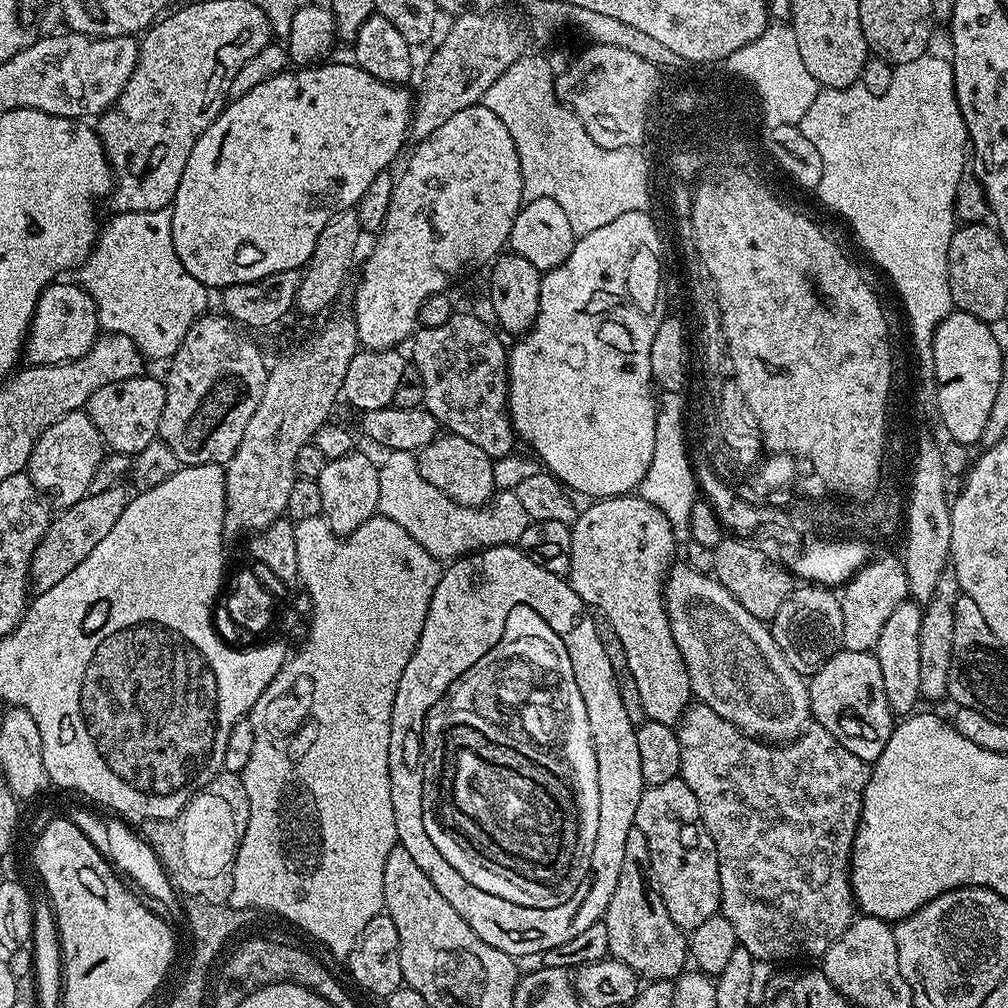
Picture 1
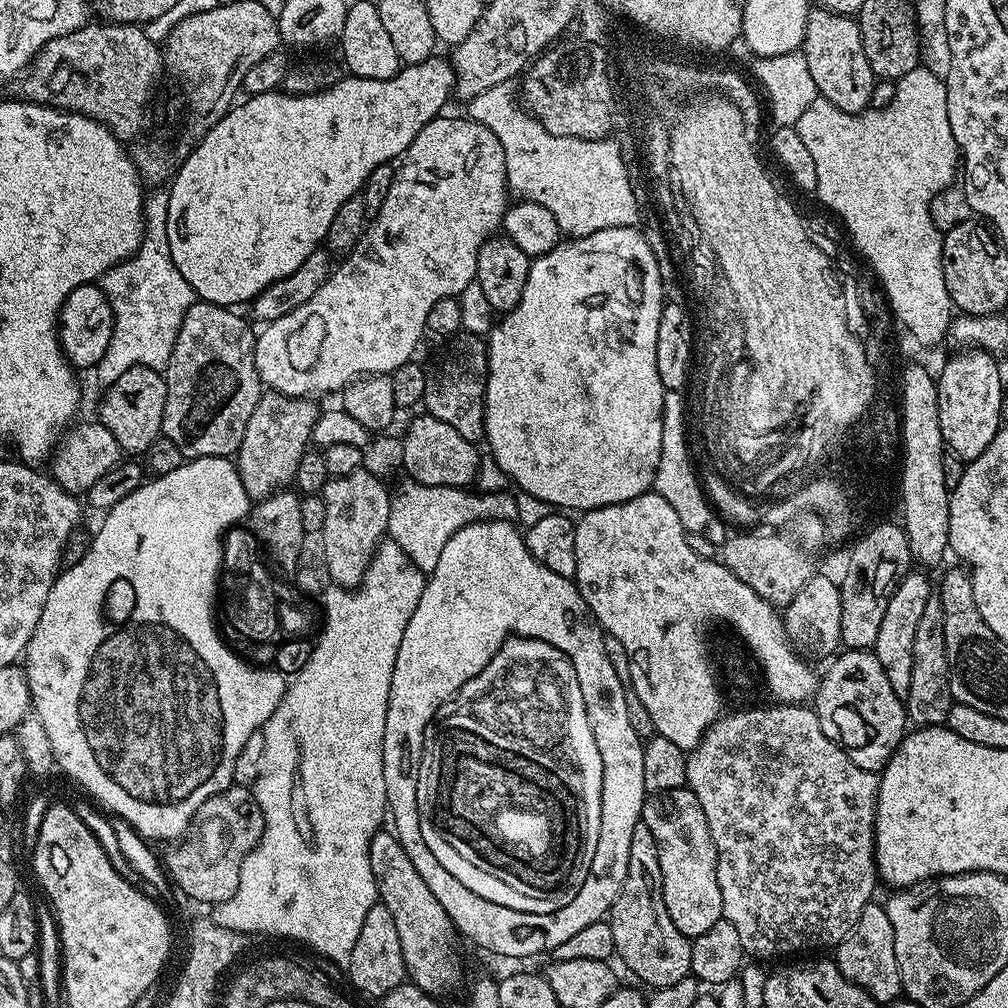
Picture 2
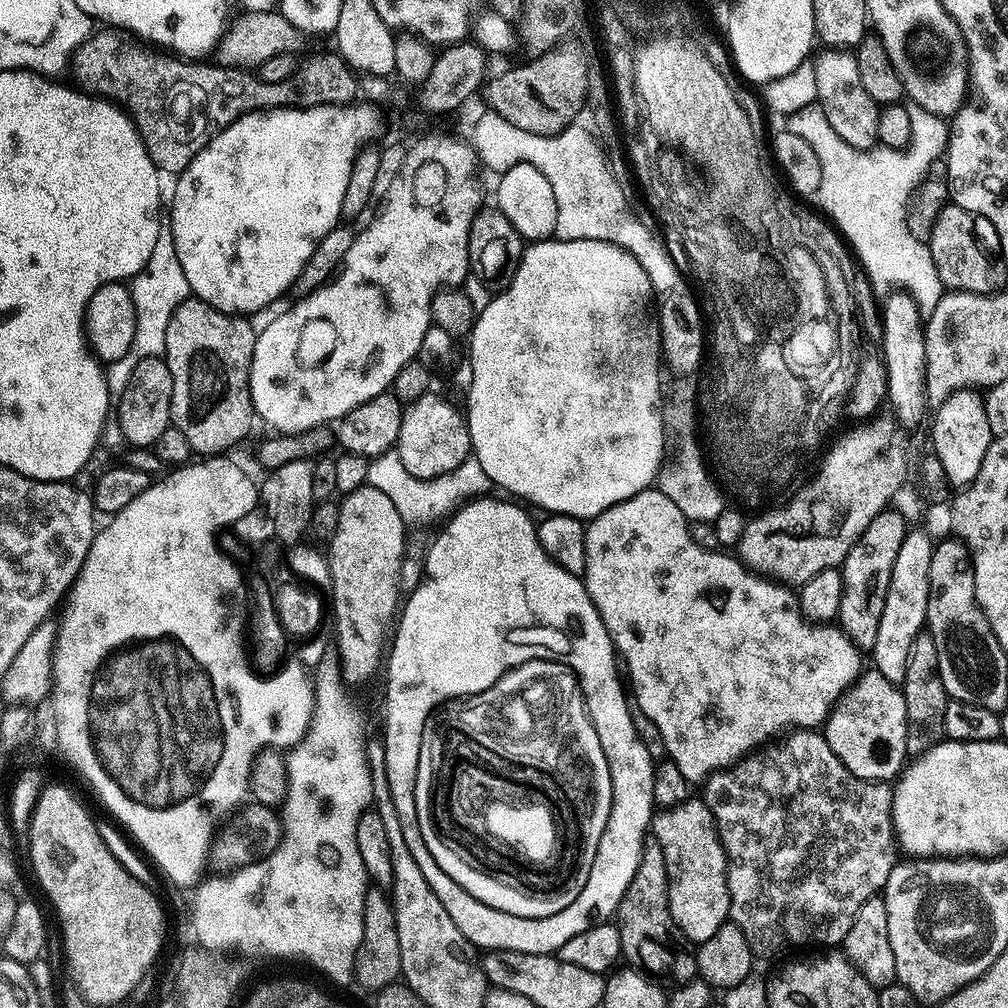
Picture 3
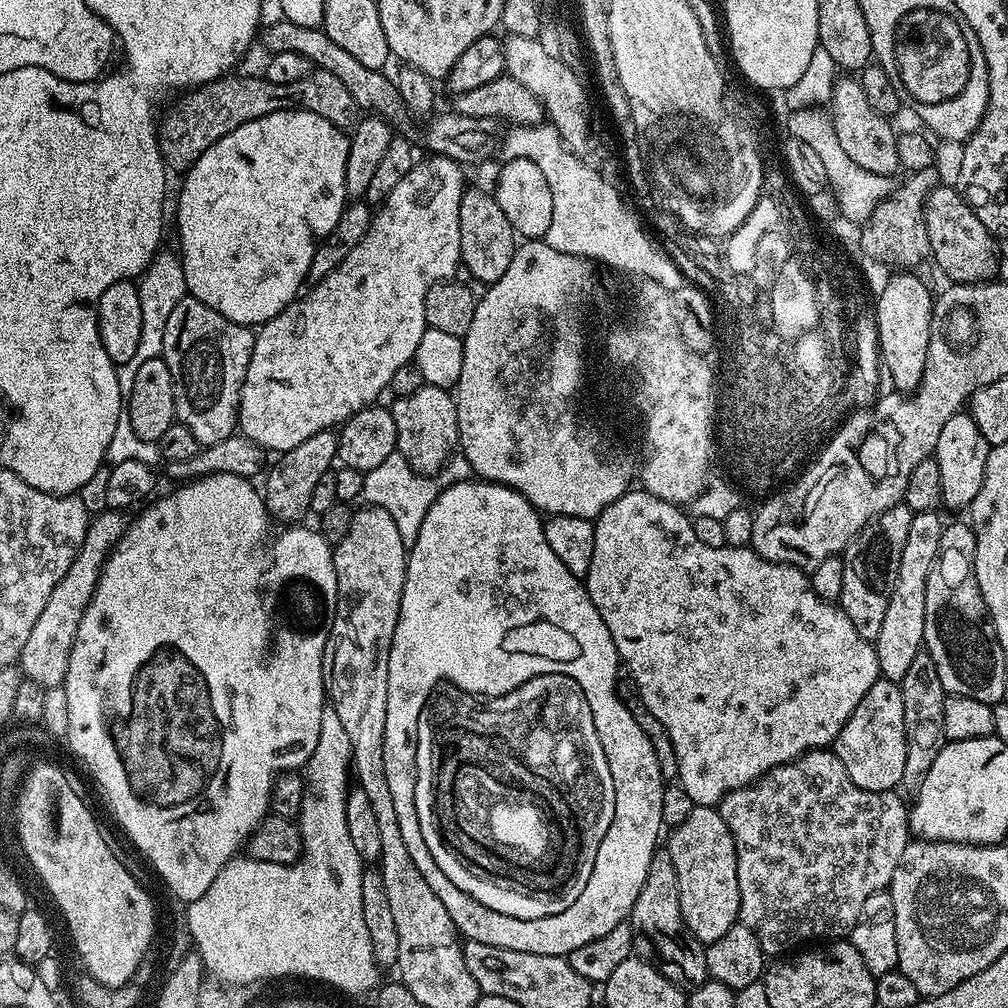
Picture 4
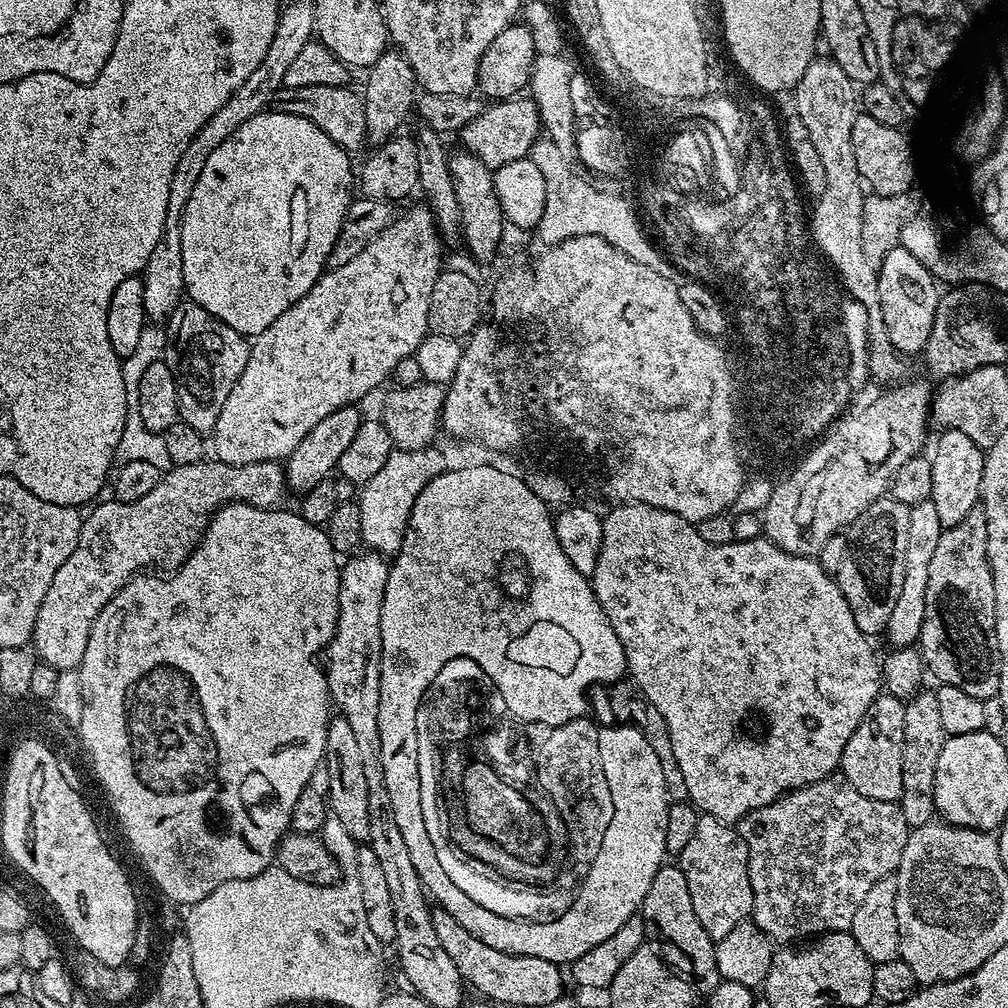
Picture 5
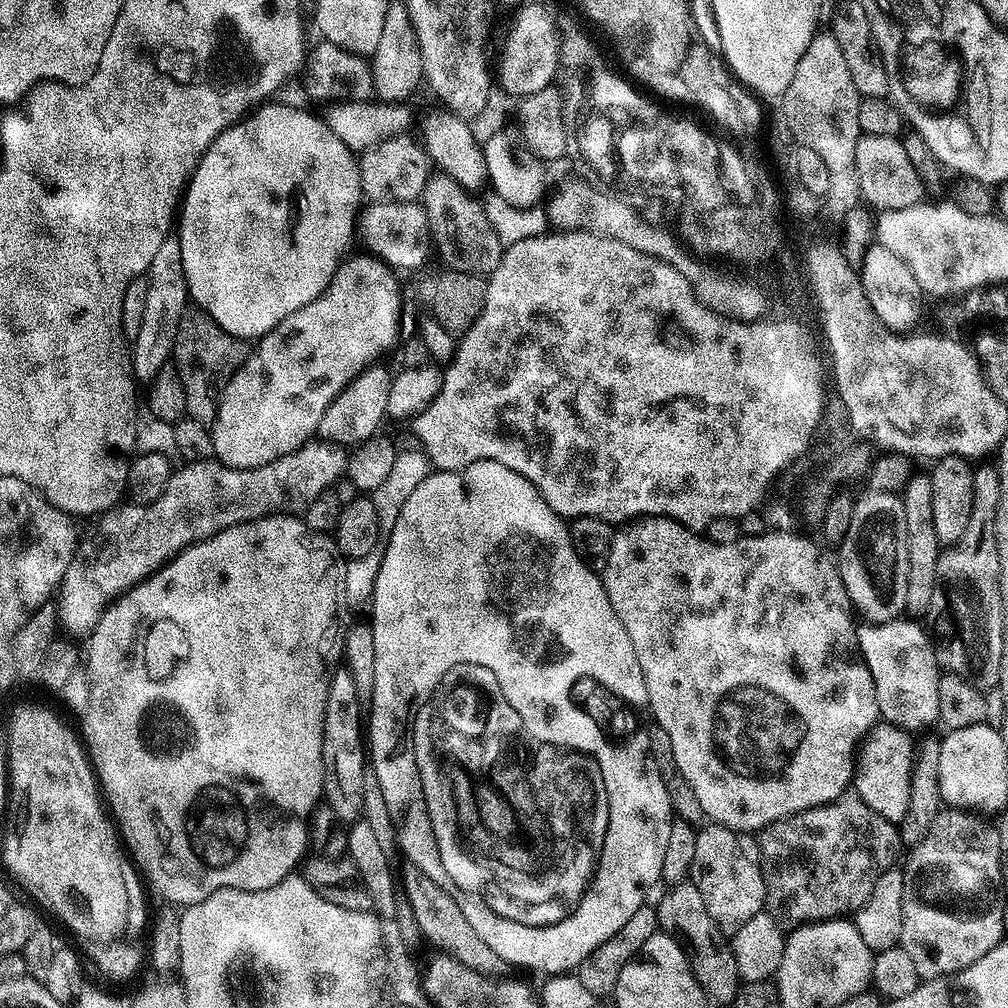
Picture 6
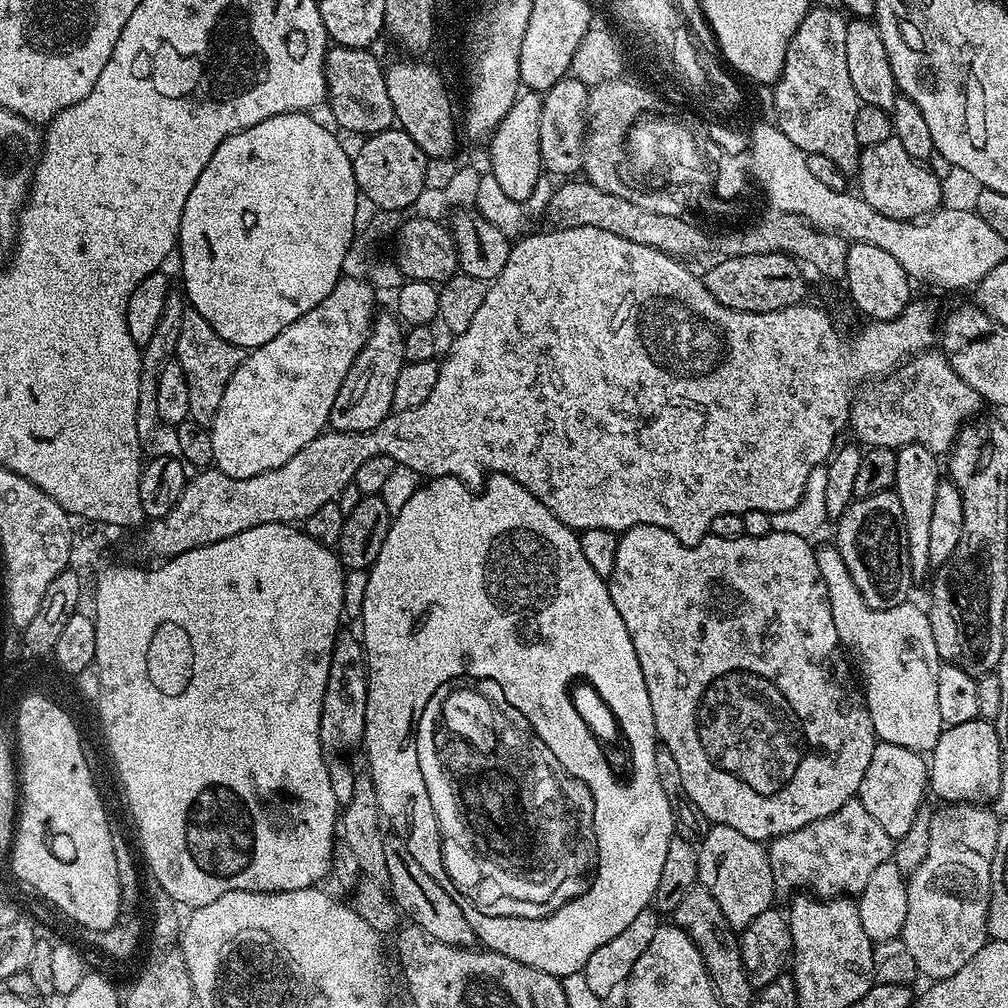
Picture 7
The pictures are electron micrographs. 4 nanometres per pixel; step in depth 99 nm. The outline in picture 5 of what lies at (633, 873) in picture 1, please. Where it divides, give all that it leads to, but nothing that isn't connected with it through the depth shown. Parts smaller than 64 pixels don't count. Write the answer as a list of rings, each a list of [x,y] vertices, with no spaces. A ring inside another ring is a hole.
[[[665,863],[654,874],[654,882],[650,882],[650,890],[646,890],[646,898],[640,903],[639,915],[644,917],[644,923],[652,932],[665,944],[666,947],[672,948],[676,956],[667,957],[668,967],[681,976],[692,989],[701,997],[706,998],[720,984],[720,975],[718,974],[718,960],[716,958],[716,941],[702,930],[702,922],[698,922],[698,914],[694,914],[694,902],[690,902],[690,886],[686,882],[686,874],[675,863]]]

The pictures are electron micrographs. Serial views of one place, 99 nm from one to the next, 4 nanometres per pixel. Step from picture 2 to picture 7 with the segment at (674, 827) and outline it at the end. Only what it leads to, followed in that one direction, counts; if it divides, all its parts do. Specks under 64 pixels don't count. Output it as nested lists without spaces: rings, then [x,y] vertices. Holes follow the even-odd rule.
[[[712,824],[703,836],[704,841],[698,844],[699,887],[714,894],[714,902],[718,902],[728,925],[743,930],[762,914],[762,910],[773,907],[775,900],[772,899],[778,896],[767,847],[759,840],[746,838],[739,830],[721,824]]]

